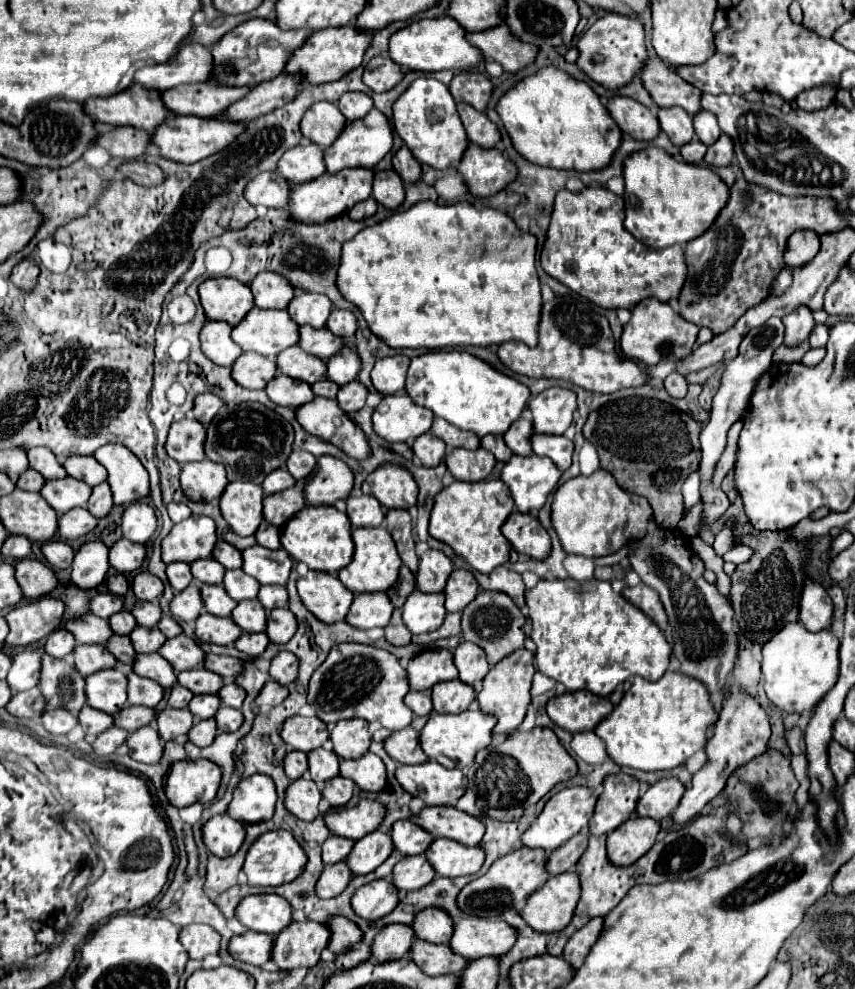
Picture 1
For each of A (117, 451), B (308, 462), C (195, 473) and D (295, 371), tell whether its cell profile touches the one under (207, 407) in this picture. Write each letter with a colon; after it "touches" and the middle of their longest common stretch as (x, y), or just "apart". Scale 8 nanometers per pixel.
A: apart
B: apart
C: apart
D: apart

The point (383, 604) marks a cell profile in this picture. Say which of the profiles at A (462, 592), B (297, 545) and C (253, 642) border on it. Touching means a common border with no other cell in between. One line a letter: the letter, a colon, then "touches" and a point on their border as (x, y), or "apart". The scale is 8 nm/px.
A: apart
B: apart
C: apart

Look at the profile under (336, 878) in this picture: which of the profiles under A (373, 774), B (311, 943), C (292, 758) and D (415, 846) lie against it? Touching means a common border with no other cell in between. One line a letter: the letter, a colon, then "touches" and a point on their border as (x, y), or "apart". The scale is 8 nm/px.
A: apart
B: apart
C: apart
D: apart

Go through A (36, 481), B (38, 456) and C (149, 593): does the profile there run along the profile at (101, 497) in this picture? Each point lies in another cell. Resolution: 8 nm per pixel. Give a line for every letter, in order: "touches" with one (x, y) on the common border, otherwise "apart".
A: apart
B: apart
C: apart

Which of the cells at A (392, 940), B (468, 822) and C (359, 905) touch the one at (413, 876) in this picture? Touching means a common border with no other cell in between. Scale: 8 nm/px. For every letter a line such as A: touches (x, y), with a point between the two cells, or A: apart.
A: apart
B: apart
C: touches (394, 885)

